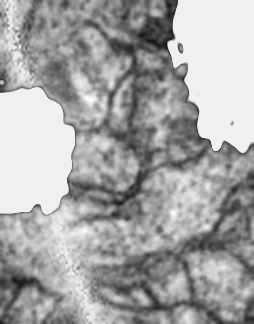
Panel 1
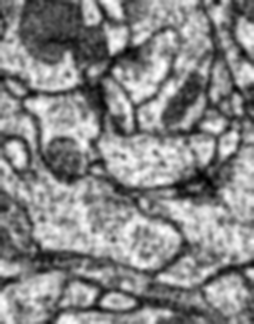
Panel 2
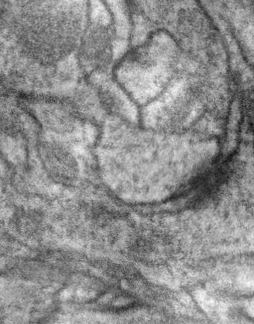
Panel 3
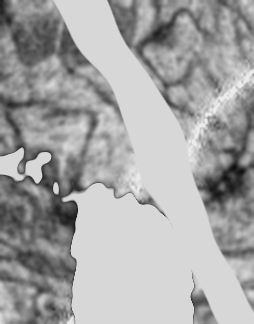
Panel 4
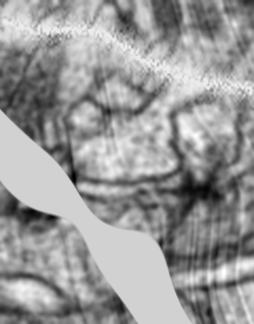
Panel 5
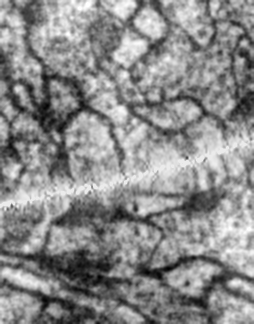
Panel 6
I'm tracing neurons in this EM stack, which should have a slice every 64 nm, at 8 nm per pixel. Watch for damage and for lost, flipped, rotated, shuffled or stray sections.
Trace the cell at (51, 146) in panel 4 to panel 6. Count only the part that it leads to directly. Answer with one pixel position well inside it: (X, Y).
(93, 159)

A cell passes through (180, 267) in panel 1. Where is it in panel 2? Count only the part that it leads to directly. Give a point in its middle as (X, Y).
(83, 296)

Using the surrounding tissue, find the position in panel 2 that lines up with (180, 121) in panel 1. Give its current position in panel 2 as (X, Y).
(66, 135)

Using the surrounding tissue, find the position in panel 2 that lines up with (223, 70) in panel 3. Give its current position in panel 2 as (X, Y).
(221, 67)

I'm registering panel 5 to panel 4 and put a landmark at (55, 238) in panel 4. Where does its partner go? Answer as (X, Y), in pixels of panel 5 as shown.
(210, 217)

